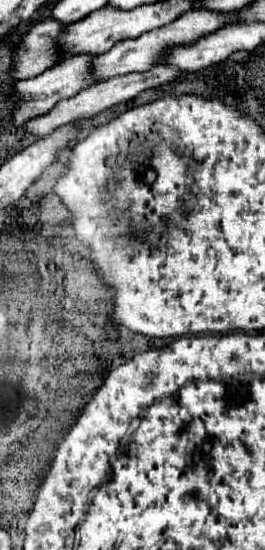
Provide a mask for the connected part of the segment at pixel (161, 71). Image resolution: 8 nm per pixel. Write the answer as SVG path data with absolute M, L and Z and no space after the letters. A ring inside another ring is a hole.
M157 64L157 66L153 66L153 68L147 70L147 72L133 72L133 74L109 78L109 82L99 82L99 84L95 84L95 86L91 86L91 88L79 92L77 96L59 102L51 112L47 112L47 114L43 114L43 116L39 116L39 118L27 120L27 122L25 122L25 128L27 128L29 132L33 132L37 138L41 138L41 136L49 134L49 130L53 132L57 126L63 126L63 124L67 124L67 122L73 122L73 118L75 118L75 120L79 120L79 118L91 118L91 116L95 116L95 114L99 114L99 112L103 112L103 110L107 110L107 108L111 108L111 106L115 106L115 104L119 104L119 102L133 100L133 98L135 98L139 92L143 92L143 90L159 88L159 86L163 86L163 84L169 84L169 82L177 80L181 74L183 74L183 72L181 72L181 70L173 70L173 66Z

